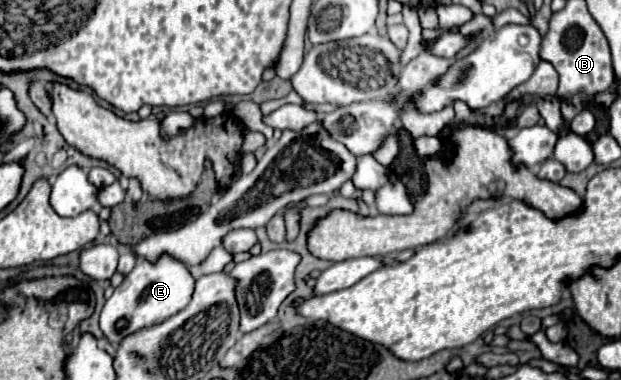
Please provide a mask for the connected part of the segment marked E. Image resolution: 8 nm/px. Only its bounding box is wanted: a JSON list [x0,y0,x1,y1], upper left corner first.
[100,254,196,346]

